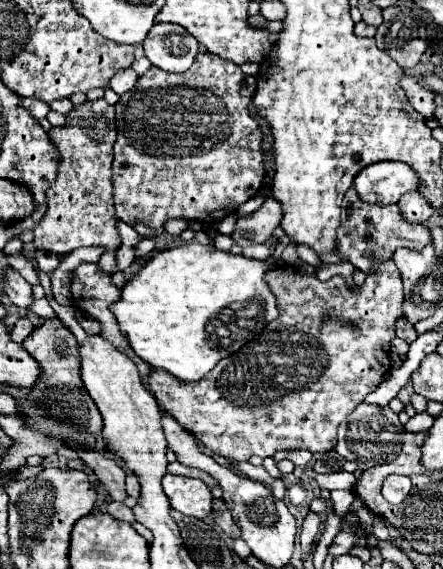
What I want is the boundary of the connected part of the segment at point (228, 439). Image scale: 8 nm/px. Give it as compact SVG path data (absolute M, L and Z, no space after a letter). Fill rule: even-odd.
M391 260L377 264L375 270L363 286L355 286L353 290L347 288L343 276L321 282L315 276L295 272L291 266L271 270L265 278L279 302L281 316L265 326L263 340L251 340L239 352L223 358L199 382L185 382L163 370L153 370L149 386L159 406L175 416L185 430L199 436L213 454L233 458L235 462L247 462L251 456L273 456L283 448L305 448L311 452L333 450L339 424L363 402L365 394L377 388L391 368L389 348L395 338L395 320L403 316L403 282ZM347 318L365 318L365 326L349 326L345 324Z

